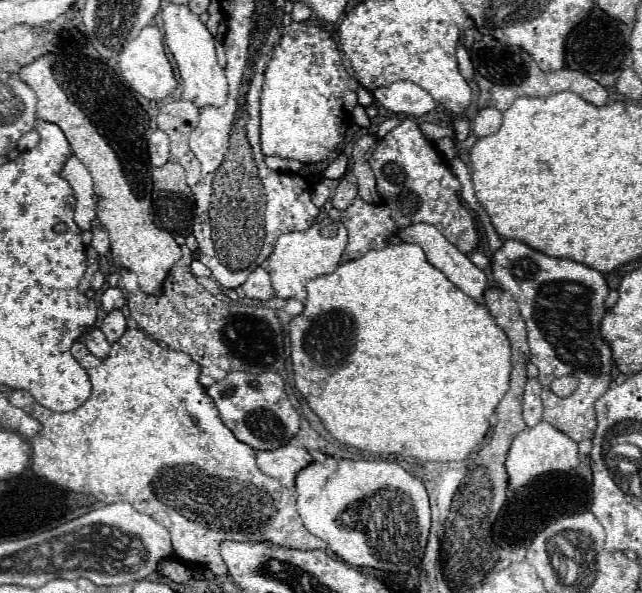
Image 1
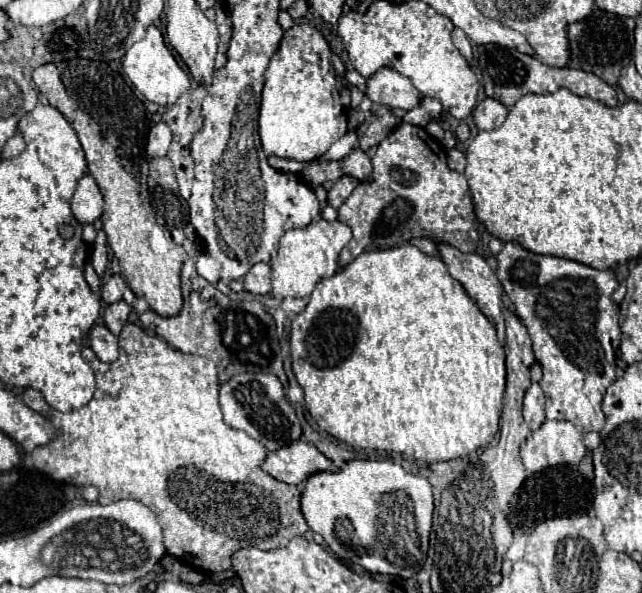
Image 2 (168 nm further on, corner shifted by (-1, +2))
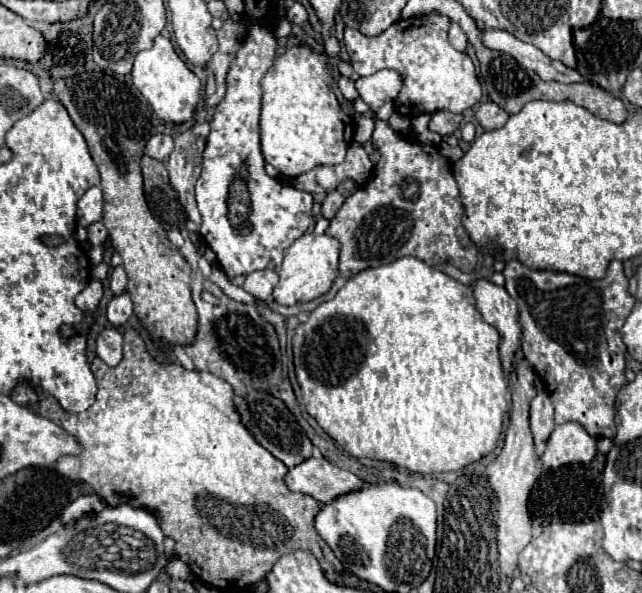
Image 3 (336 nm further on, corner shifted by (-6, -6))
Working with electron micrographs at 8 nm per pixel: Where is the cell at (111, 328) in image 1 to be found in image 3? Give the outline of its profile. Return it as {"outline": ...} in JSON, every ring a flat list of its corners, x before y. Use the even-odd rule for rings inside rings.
{"outline":[[127,292,113,296,111,302,107,304,107,318,113,326,121,326,127,322,127,318,133,314,133,302]]}

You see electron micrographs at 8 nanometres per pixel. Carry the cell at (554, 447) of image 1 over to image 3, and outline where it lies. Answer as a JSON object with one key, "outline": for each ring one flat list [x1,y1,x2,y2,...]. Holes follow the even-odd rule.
{"outline":[[565,422,561,426,555,426,553,434,547,440,547,450,541,458,543,468,559,468,565,464,585,464,591,462,597,454,597,438,589,436,587,430,577,422]]}

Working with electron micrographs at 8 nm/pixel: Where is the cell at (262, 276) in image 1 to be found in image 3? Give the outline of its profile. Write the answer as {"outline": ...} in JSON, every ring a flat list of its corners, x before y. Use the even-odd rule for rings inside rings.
{"outline":[[257,270,245,276,243,290,255,296,257,300,267,300,277,282,279,282,279,276,275,270]]}

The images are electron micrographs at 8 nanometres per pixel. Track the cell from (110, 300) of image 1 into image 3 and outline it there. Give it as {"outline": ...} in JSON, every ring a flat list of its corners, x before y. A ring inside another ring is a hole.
{"outline":[[115,266,115,268,111,270,109,286,111,286,113,294,119,294,119,292,125,290,125,286,127,286,127,274,125,274,125,270,123,270,121,266]]}

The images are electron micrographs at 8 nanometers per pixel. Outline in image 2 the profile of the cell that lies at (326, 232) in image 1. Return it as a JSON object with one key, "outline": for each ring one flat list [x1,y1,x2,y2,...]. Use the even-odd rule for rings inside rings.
{"outline":[[324,218,308,224,306,228,294,228,288,230,278,244,278,256,274,262,270,262,272,268,272,296,276,300,282,298,308,298,318,280,332,276,338,268,338,254,352,238,352,230,348,224,334,220,328,222]]}

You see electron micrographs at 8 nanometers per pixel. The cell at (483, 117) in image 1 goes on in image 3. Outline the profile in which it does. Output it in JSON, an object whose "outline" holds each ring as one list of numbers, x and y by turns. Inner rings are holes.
{"outline":[[489,100,485,104,479,104,479,108,475,110,475,118,485,130,495,130,507,122,509,114,503,108,499,108,495,102]]}

